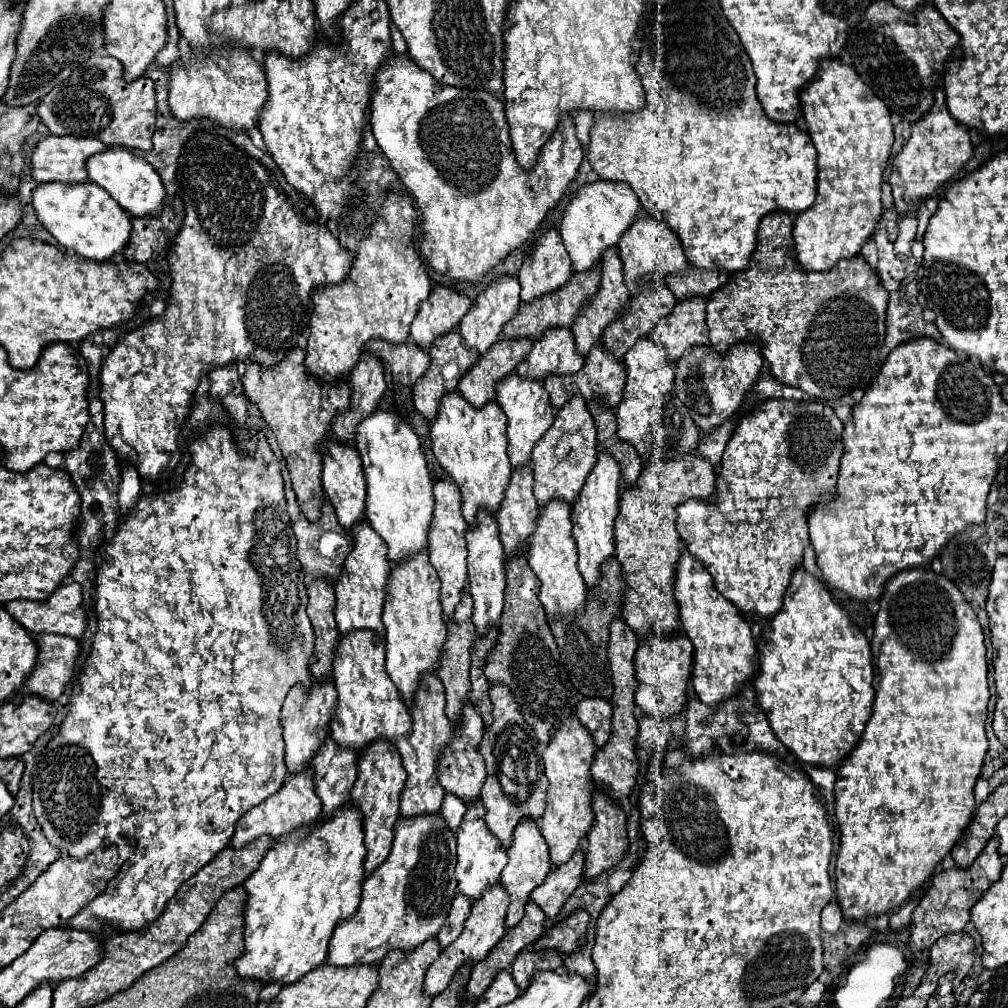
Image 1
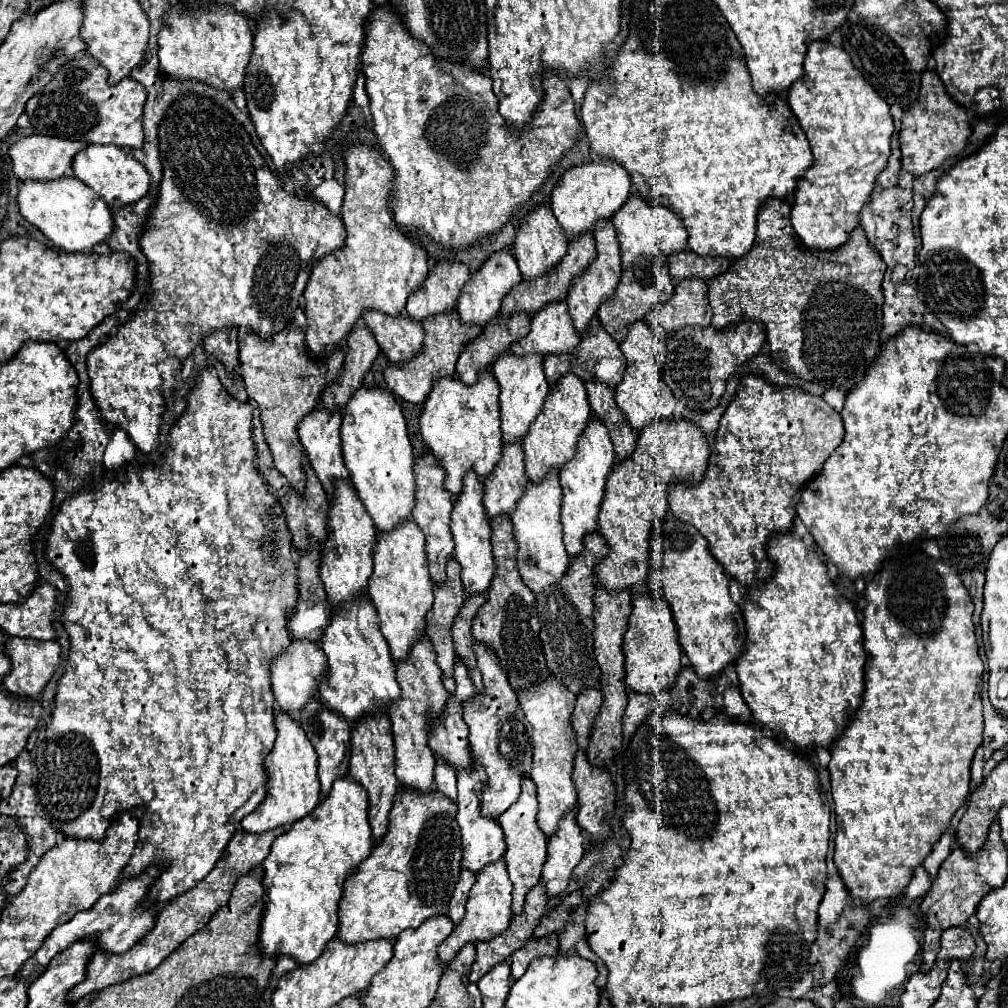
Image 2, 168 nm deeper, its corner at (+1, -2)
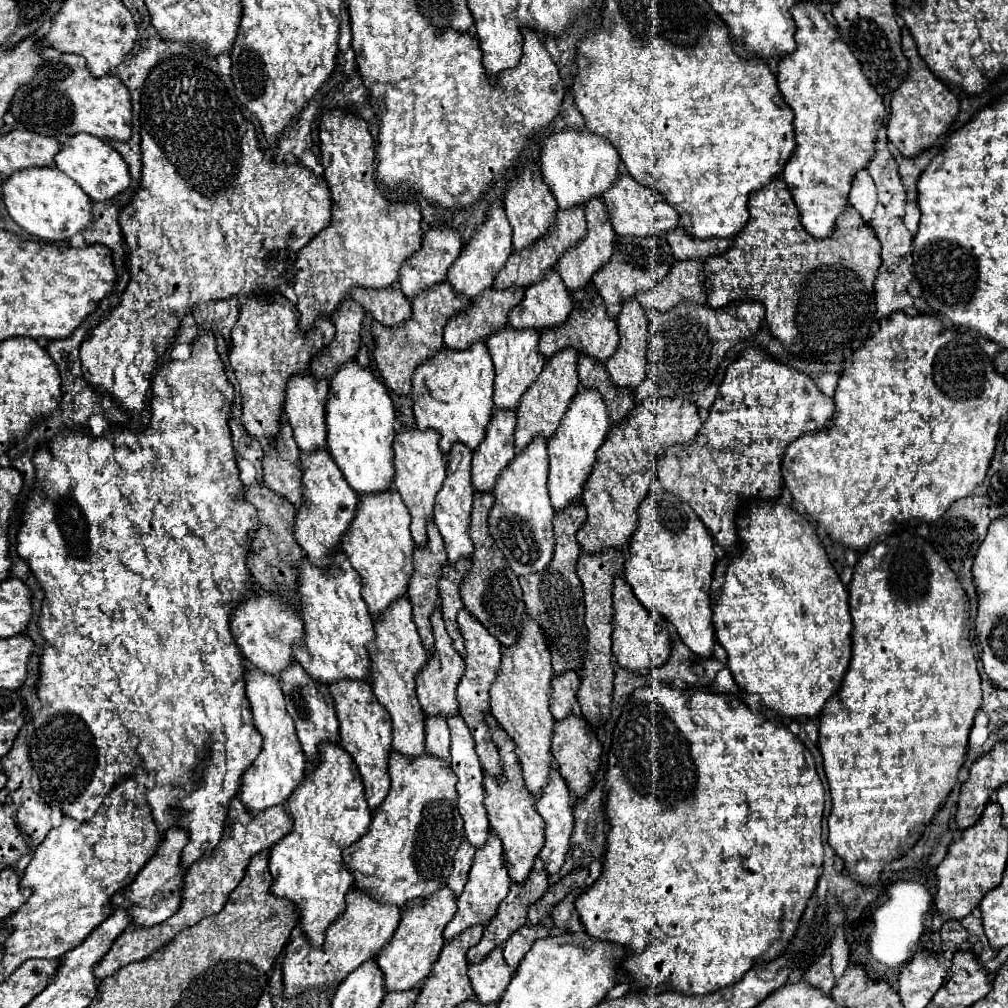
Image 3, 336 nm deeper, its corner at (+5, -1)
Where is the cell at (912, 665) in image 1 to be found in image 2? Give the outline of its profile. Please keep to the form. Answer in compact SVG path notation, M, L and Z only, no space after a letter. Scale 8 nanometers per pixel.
M916 551L910 557L904 557L900 561L888 563L882 573L878 573L868 585L866 585L866 609L864 609L864 649L868 653L866 659L866 675L864 675L864 703L856 711L854 719L846 727L846 731L838 737L838 743L830 747L832 761L828 765L830 779L832 779L832 795L836 805L836 851L834 851L834 865L842 877L842 881L848 887L848 893L854 901L860 901L864 905L876 901L876 899L894 899L904 893L908 887L914 869L924 863L924 859L932 853L932 847L942 837L942 833L948 829L954 813L960 805L966 803L970 795L970 763L976 753L976 749L982 745L982 701L980 701L980 679L982 679L982 659L978 653L976 643L976 629L972 623L972 599L968 591L962 587L962 581L958 579L958 573L952 567L946 567L946 563L936 561L928 557L924 551Z

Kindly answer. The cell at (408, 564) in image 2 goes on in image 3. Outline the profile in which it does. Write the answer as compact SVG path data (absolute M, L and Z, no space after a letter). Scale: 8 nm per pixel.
M394 488L358 496L354 520L342 538L342 550L352 562L352 568L360 574L362 598L366 600L374 618L378 618L394 600L406 594L412 572L410 552L414 550L414 540L410 536L408 508Z

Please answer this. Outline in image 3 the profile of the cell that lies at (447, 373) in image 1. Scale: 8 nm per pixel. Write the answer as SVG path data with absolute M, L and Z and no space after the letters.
M442 282L442 284L430 286L428 290L422 290L414 296L412 316L404 324L390 328L390 326L384 326L374 320L372 322L372 334L376 340L374 360L376 360L376 366L380 370L384 384L388 388L392 388L396 394L410 394L410 390L412 390L410 378L412 378L414 368L418 364L422 364L422 360L428 360L432 354L442 350L442 346L444 346L442 330L444 330L448 318L452 318L456 312L466 310L468 304L470 304L470 300L454 294L452 286L448 282Z

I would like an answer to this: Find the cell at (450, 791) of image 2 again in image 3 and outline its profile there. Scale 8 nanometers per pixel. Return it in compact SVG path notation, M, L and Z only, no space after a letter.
M424 714L424 728L426 728L426 752L450 760L450 732L446 726L446 718L442 716L426 716Z

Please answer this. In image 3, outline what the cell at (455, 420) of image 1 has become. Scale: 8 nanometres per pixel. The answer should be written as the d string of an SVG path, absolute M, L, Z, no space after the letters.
M474 342L474 346L468 346L466 350L450 350L444 346L430 362L422 362L412 374L412 398L418 428L434 428L440 432L440 450L446 454L454 442L462 442L470 450L478 448L494 410L492 384L494 366L484 342Z

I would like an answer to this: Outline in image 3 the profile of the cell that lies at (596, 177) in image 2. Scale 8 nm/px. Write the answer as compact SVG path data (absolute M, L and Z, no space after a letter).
M566 128L540 142L540 170L558 202L558 208L562 210L576 204L586 204L592 196L600 196L608 190L618 178L618 166L620 156L616 148L606 138L588 130Z

